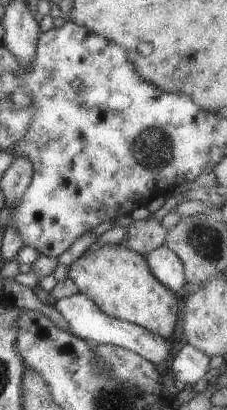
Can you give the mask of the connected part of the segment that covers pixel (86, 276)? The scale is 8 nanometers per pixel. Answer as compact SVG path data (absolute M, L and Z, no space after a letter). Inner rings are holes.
M95 240L90 245L89 250L69 266L68 276L75 282L79 292L93 300L104 314L142 325L146 330L150 330L150 332L162 338L171 338L174 328L176 328L176 320L178 320L178 300L176 295L172 294L168 288L153 276L144 256L124 248L119 243L106 244L106 246L98 248Z

